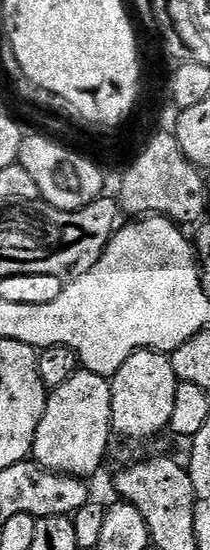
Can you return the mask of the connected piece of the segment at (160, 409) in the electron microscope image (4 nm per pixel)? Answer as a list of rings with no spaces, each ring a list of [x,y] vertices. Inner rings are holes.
[[[148,349],[132,354],[110,381],[113,432],[122,437],[154,437],[161,429],[165,430],[172,419],[172,403],[178,384],[178,376],[172,371],[167,354]]]

